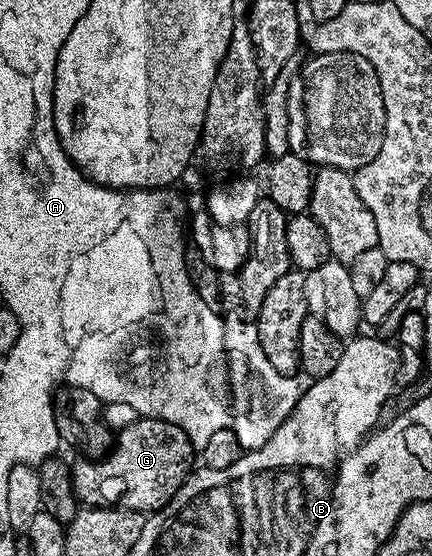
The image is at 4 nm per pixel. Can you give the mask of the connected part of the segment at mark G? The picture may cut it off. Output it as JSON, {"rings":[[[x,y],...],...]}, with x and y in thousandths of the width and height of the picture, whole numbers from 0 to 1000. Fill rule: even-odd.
{"rings":[[[326,750],[317,757],[308,757],[308,764],[299,764],[289,773],[273,777],[271,788],[264,791],[262,802],[255,813],[238,820],[236,826],[204,826],[199,822],[185,824],[171,838],[164,842],[164,856],[169,858],[169,879],[174,881],[174,892],[181,894],[185,906],[192,912],[273,912],[287,905],[296,919],[326,919],[333,923],[356,923],[370,919],[394,901],[398,894],[410,887],[410,879],[433,863],[433,856],[442,853],[447,845],[447,831],[456,826],[456,804],[454,799],[442,795],[442,790],[428,779],[428,772],[419,772],[410,764],[400,764],[391,757],[380,754],[343,754]]]}

